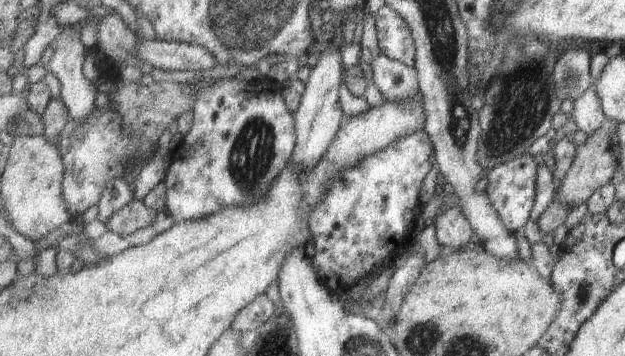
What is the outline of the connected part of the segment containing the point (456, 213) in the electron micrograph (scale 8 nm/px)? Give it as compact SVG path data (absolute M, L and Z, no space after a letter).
M461 206L445 209L436 218L434 226L439 244L453 247L451 250L466 250L458 249L458 247L469 242L469 240L476 240L473 234L474 228L466 219Z

